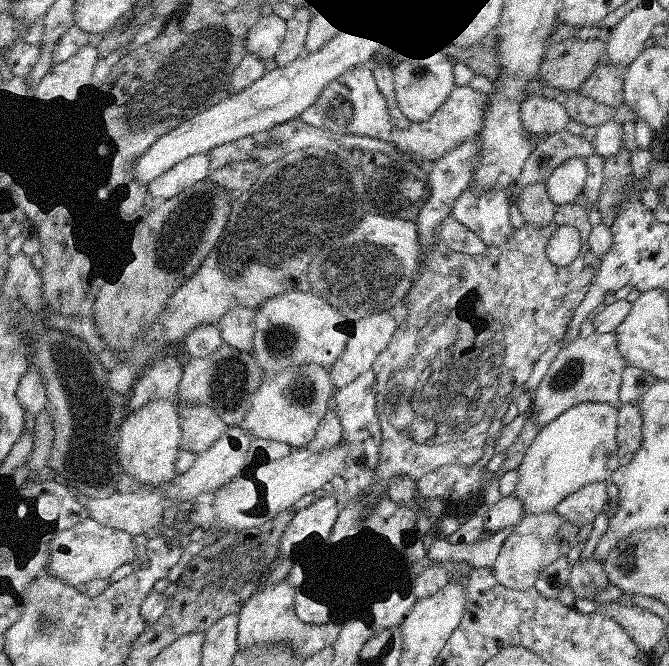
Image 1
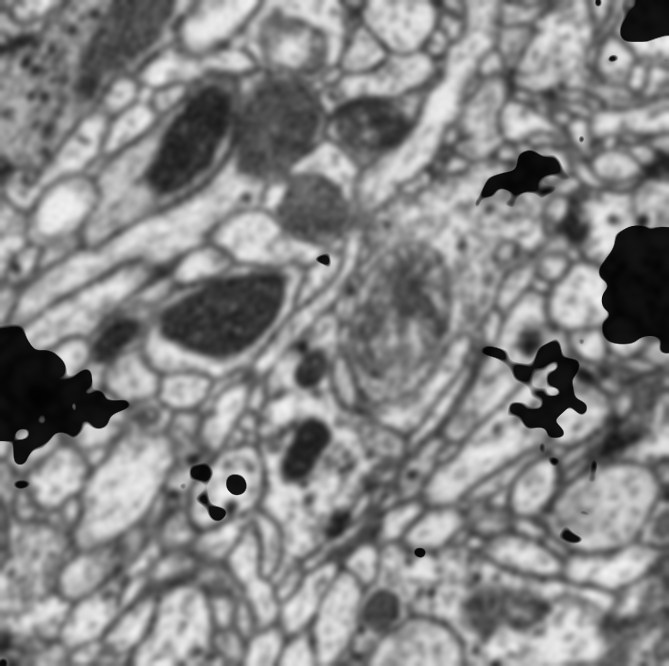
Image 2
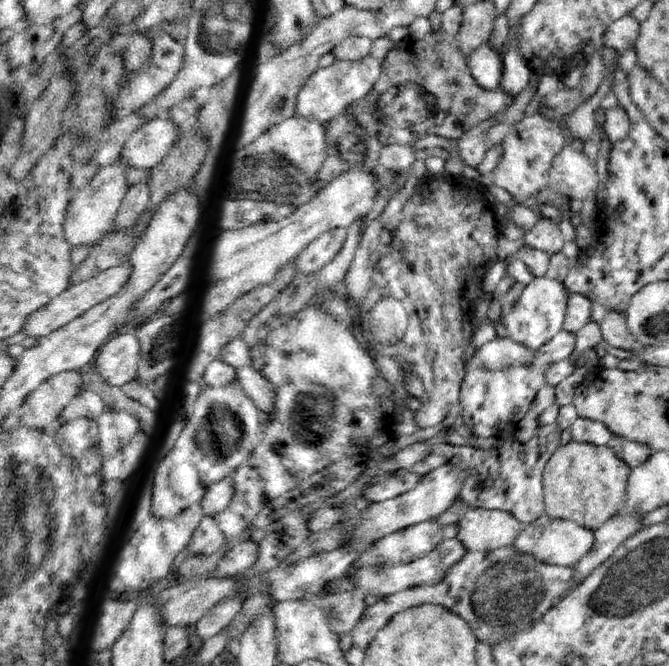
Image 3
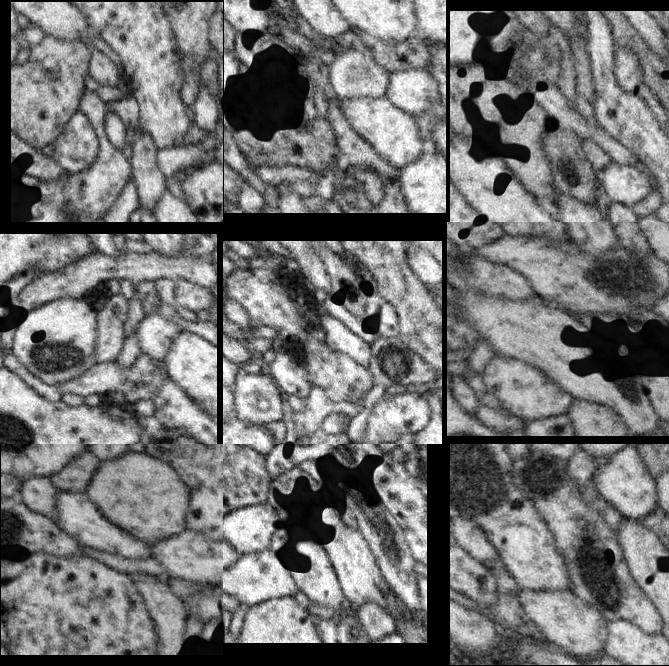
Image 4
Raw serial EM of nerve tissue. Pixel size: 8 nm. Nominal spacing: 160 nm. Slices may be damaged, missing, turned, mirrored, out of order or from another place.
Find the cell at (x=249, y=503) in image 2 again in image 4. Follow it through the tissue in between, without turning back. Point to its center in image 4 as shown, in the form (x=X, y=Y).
(x=468, y=474)

